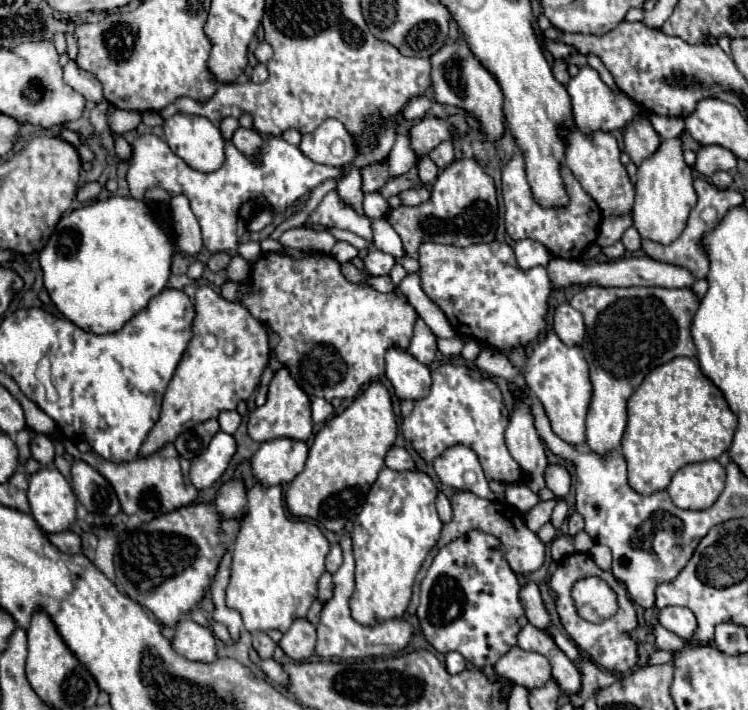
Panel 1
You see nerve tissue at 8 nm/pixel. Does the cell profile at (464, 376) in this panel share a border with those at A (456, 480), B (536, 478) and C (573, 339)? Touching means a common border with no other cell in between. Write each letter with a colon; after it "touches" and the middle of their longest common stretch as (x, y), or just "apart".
A: touches (472, 450)
B: touches (509, 450)
C: apart

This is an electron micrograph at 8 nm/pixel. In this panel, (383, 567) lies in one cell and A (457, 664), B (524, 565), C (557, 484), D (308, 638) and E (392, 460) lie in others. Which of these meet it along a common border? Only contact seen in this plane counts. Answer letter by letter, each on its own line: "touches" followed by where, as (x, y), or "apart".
A: apart
B: touches (438, 537)
C: apart
D: apart
E: touches (397, 470)

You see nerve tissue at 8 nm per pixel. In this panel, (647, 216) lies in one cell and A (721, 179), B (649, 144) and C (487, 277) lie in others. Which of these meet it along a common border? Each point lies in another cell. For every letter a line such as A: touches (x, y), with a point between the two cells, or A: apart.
A: apart
B: touches (657, 148)
C: apart

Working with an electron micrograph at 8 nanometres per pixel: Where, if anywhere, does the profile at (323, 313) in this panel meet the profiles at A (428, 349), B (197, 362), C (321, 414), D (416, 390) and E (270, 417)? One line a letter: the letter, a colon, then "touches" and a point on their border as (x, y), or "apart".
A: touches (412, 333)
B: touches (251, 313)
C: touches (321, 397)
D: touches (387, 351)
E: touches (296, 381)

